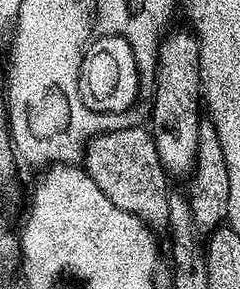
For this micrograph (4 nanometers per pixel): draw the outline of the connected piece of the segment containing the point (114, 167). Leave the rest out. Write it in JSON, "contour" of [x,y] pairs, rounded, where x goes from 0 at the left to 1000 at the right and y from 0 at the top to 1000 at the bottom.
{"contour":[[[546,433],[479,453],[425,457],[367,484],[350,512],[346,585],[404,633],[458,699],[571,754],[633,796],[696,789],[704,612],[679,581],[650,495],[592,433]]]}

